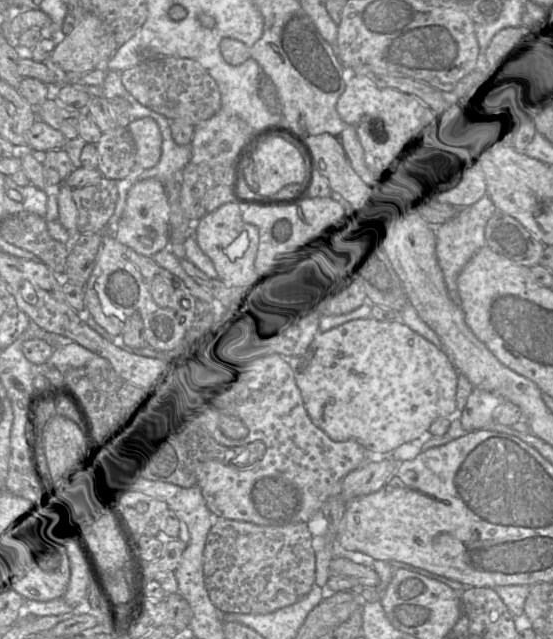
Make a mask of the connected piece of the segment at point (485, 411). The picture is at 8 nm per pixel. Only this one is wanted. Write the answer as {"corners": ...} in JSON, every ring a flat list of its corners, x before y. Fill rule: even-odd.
{"corners":[[473,388,466,400,466,405,459,414,465,432,483,429,493,421,494,409,503,403,502,396,489,391]]}

